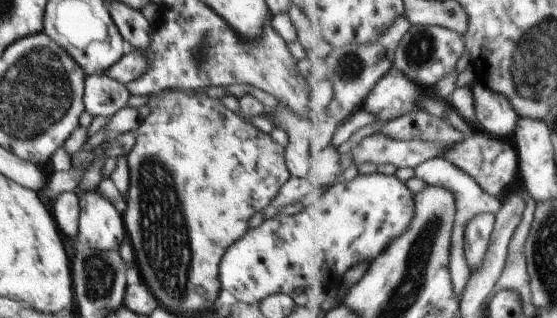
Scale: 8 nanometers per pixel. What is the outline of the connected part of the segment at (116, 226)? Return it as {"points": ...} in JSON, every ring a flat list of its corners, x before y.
{"points":[[96,189,82,192,77,200,79,216,74,239,76,246,102,251,118,250,126,238,121,214]]}

